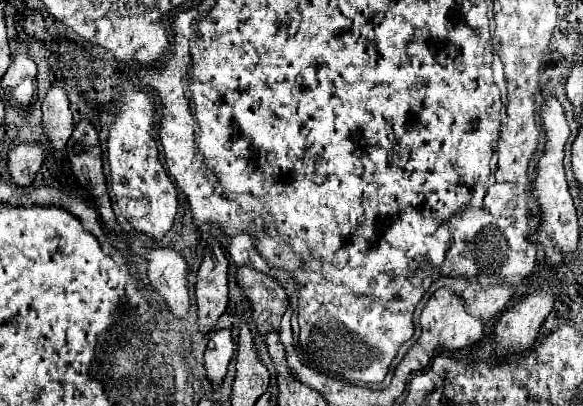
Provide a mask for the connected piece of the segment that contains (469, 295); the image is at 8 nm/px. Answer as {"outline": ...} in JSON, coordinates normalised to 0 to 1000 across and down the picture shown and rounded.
{"outline":[[[756,680],[750,685],[739,709],[729,719],[726,739],[715,749],[715,764],[712,764],[712,778],[715,778],[715,813],[719,813],[719,778],[722,778],[722,764],[729,754],[729,744],[736,739],[736,729],[756,709],[756,704],[770,704],[780,714],[784,729],[791,729],[798,739],[798,759],[811,773],[811,778],[822,778],[828,788],[842,788],[849,783],[856,768],[866,764],[866,749],[877,739],[880,719],[883,719],[883,704],[877,700],[866,700],[866,695],[849,695],[835,709],[825,709],[818,690],[801,690],[801,685],[774,685],[774,680]]]}

